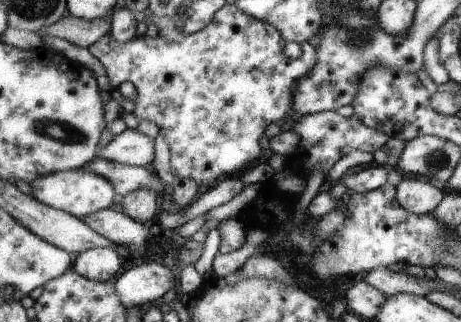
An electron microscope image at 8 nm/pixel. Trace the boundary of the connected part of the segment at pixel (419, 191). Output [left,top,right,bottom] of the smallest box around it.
[396,178,444,214]

